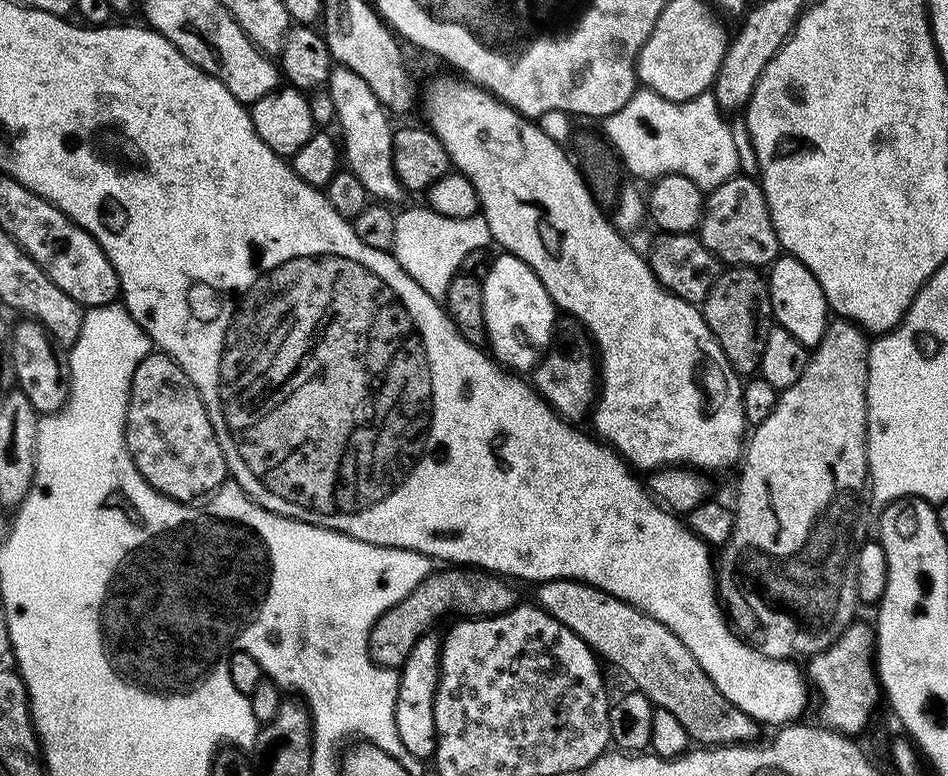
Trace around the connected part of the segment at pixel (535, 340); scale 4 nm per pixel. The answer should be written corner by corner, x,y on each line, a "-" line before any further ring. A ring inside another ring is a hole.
500,254
500,257
489,266
488,273
482,276
482,287
484,290
484,325
488,335
486,344
491,355
497,364
513,373
531,373
542,359
541,350
547,349
549,347
547,344
552,340
552,331
556,328
556,316
558,317
556,303
552,301
550,294
546,294
546,286
542,286
538,274
534,274
534,270
530,270
530,266
526,266
526,262
522,262
522,258
517,256

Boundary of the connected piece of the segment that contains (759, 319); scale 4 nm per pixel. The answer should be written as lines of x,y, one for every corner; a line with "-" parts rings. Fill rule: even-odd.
725,267
713,279
704,299
702,311
704,321
710,326
718,346
722,346
722,354
726,354
737,376
748,378
759,373
762,349
766,346
768,331
774,326
769,281
755,268

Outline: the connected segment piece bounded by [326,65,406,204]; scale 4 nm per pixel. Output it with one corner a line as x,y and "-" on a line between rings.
335,65
331,72
331,77
328,79
326,92
330,94
330,100
338,116
340,128
344,136
344,142
342,138
342,156
347,171
352,172
359,182
362,183
362,186
366,188
368,194
377,201
395,204
394,202
398,202
402,198
405,199
405,190
401,183
398,182
393,168
394,126
390,124
388,120
390,119
389,113
384,105
378,102
374,90
371,90
370,86
349,68

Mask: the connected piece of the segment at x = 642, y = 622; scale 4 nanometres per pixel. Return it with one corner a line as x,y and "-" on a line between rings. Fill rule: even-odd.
556,579
541,583
535,590
535,603
547,610
554,618
558,618
564,626
574,630
583,641
586,641
605,663
614,664
631,680
637,691
643,693
653,704
653,707
662,708
681,722
691,741
698,741
699,745
709,747
731,746
736,743
751,743
759,736
759,723
749,718
744,711
734,707
717,687
709,676
698,665
697,659
690,654
680,638
664,624
650,617
634,607
633,603
607,593
597,585
584,584
575,580

